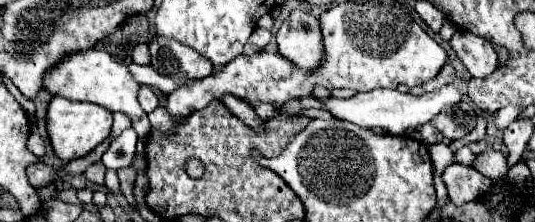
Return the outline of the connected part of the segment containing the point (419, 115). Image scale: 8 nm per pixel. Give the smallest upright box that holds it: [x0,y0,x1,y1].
[323,85,461,135]

